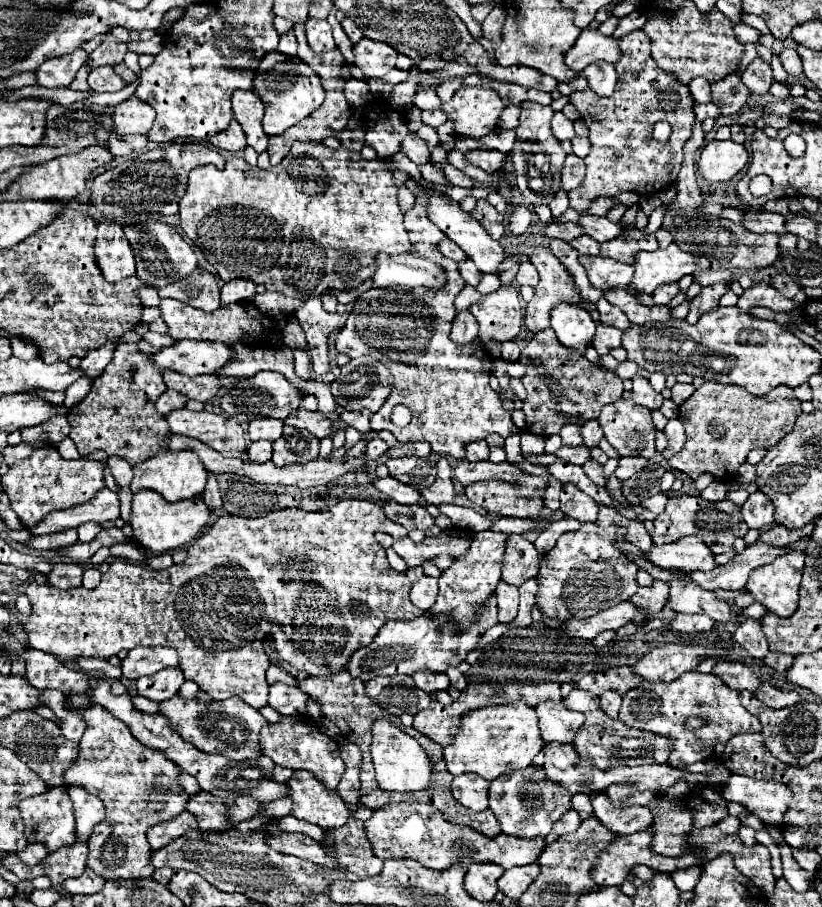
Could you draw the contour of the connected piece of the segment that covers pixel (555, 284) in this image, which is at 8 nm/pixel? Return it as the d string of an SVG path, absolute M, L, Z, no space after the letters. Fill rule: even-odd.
M535 249L529 259L539 271L539 283L535 287L535 297L527 303L524 326L535 334L550 327L550 311L557 301L579 303L581 295L569 271L549 249Z

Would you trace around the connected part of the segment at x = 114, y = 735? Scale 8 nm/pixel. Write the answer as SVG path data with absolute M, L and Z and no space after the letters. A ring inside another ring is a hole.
M101 705L81 709L79 713L85 717L87 729L79 741L79 757L67 767L63 779L65 785L81 785L85 791L97 791L107 811L107 817L95 825L89 838L87 867L105 881L151 877L151 847L145 843L145 833L151 825L177 817L189 799L177 781L177 765L165 753L145 747L131 735L123 721Z

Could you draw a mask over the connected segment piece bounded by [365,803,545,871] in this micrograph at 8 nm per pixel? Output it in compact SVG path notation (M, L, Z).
M427 803L385 805L377 809L371 819L365 821L365 831L367 831L367 837L371 839L373 853L377 857L381 859L409 857L437 871L447 869L451 865L469 867L471 863L497 863L505 869L511 869L511 867L527 865L529 861L535 861L545 847L543 837L537 837L533 841L509 837L505 833L499 833L497 837L485 837L483 833L469 829L467 825L457 825L447 821L439 809Z

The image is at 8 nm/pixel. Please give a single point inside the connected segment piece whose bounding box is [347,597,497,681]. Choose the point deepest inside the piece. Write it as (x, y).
(401, 647)

